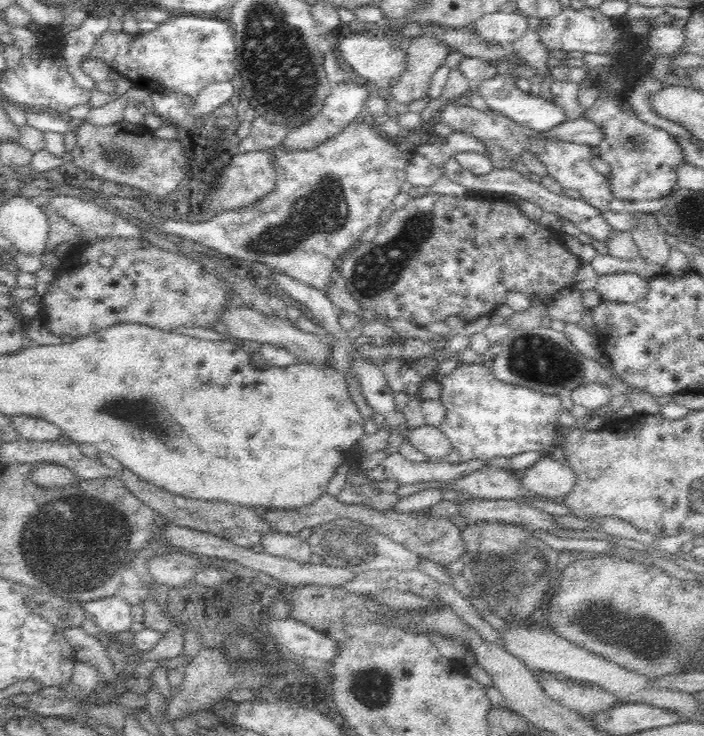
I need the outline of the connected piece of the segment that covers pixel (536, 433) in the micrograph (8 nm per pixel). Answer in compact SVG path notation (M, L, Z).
M484 363L459 364L451 373L442 378L440 384L440 400L446 410L446 417L438 426L452 443L452 450L441 460L450 464L466 462L466 460L489 460L502 456L518 456L522 452L540 452L553 447L555 436L560 426L558 420L563 412L562 395L544 394L531 388L502 382L495 378L490 367Z

